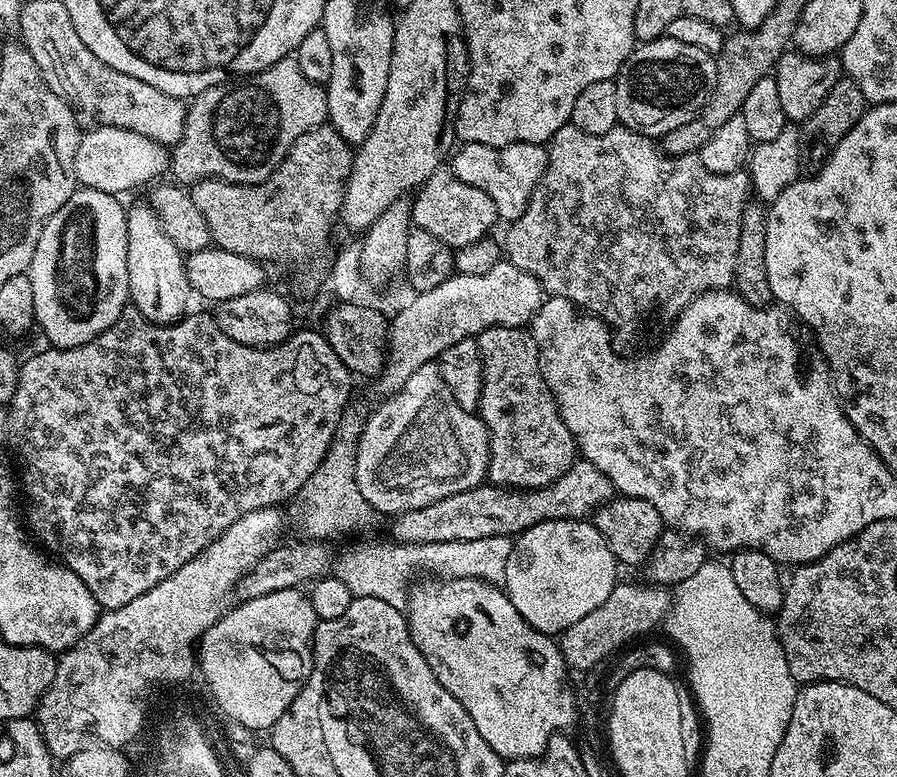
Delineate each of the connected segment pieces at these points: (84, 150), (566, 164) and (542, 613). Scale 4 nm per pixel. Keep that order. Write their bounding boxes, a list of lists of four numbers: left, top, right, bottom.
[[74,126,170,194],[502,122,752,336],[504,520,618,636]]

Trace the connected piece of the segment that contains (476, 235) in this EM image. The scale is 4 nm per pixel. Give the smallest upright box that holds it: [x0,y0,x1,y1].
[412,166,497,250]

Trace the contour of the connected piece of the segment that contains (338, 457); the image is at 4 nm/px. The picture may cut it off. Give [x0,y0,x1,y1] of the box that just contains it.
[300,406,373,542]

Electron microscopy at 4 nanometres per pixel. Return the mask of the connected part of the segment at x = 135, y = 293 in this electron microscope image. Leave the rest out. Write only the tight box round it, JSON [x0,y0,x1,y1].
[128,203,193,324]

